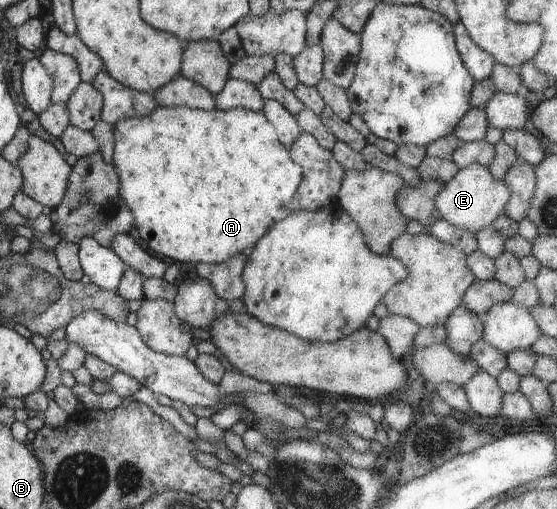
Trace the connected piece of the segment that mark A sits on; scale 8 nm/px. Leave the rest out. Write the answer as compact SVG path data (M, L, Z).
M159 106L153 114L147 117L131 117L114 125L114 168L117 169L121 177L121 195L123 200L130 205L131 212L134 213L134 226L141 241L147 244L147 249L166 257L170 263L180 265L180 263L205 263L215 264L227 262L227 259L234 258L241 249L253 247L271 227L271 223L283 219L289 215L289 211L283 209L283 199L291 199L293 193L297 191L301 179L303 179L303 169L293 163L290 151L283 146L277 138L275 125L265 118L262 111L255 112L243 108L231 110L201 111L201 109L189 109L189 107L161 107Z

